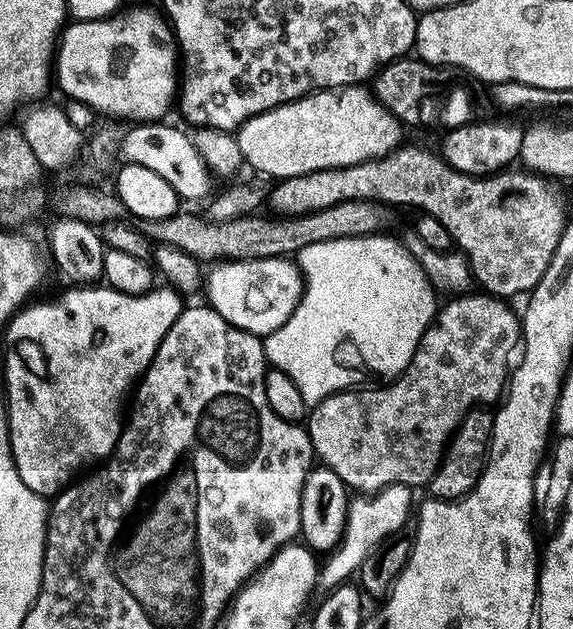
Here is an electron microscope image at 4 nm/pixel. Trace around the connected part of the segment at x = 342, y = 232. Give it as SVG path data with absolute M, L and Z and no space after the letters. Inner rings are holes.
M351 200L313 216L288 218L283 222L245 218L216 223L204 216L184 215L177 214L165 220L141 220L138 227L146 239L153 240L154 245L172 247L198 260L201 265L216 266L221 262L292 258L295 257L295 252L308 247L311 249L327 240L375 236L387 229L384 227L394 212L391 207L373 204L371 200Z

